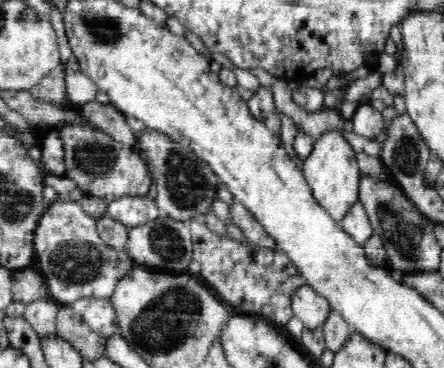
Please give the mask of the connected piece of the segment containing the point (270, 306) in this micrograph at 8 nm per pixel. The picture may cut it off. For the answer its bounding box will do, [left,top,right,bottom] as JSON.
[186,218,306,324]

